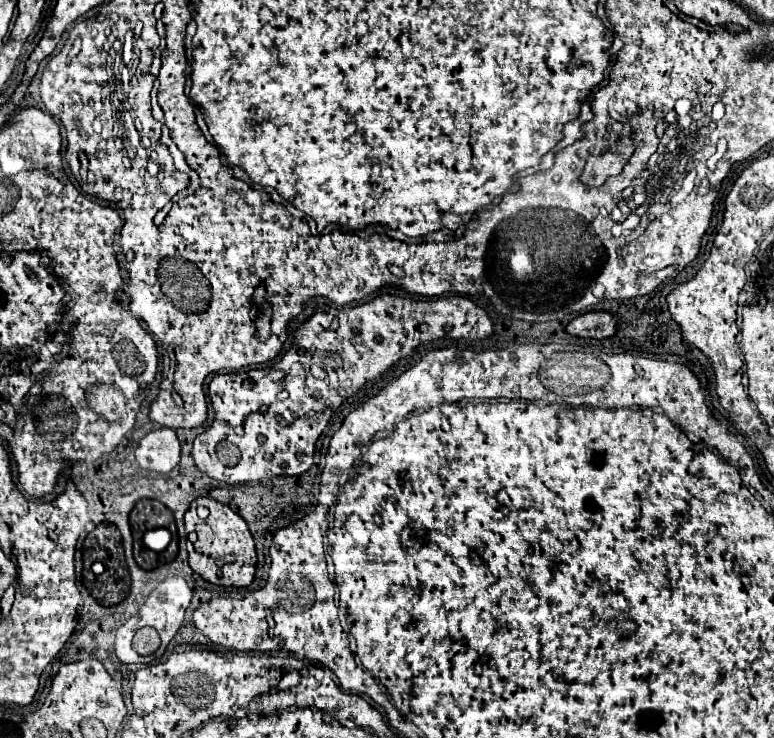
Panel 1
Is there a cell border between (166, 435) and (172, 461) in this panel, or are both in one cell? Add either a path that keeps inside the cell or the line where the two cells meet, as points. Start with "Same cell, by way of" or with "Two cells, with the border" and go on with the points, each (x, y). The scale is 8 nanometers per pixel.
Same cell, by way of (173, 448)

